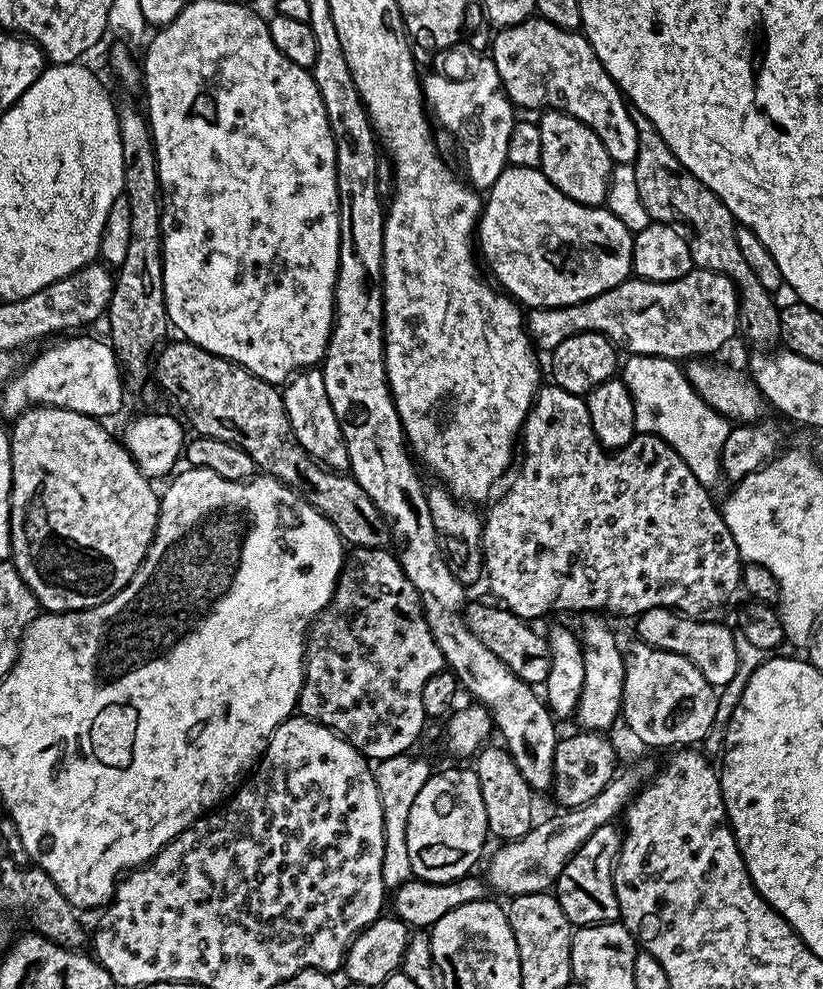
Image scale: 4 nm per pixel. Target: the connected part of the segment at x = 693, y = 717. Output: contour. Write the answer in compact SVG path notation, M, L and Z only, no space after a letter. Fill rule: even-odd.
M636 642L632 649L627 649L624 657L625 682L622 720L628 723L628 728L644 744L652 748L675 749L677 746L696 746L699 740L708 736L712 723L716 720L717 689L698 670L694 662L680 653L670 649L662 649L647 642Z

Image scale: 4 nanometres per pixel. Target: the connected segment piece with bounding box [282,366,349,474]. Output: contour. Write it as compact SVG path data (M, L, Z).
M313 366L303 372L296 373L291 380L283 385L284 405L290 418L290 426L294 426L294 434L298 442L313 456L319 464L331 468L341 474L349 471L348 451L342 438L342 426L334 414L334 406L330 406L330 397L326 394L324 373L319 367Z

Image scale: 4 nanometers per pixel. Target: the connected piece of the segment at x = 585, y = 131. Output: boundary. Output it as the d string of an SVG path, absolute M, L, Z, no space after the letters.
M541 111L538 123L542 130L542 162L539 169L546 179L574 202L603 205L608 198L614 162L606 146L602 146L602 138L598 138L590 126L565 112Z

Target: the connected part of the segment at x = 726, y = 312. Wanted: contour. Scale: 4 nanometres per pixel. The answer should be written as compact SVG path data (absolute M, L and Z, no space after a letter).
M698 267L674 282L629 278L589 300L561 308L538 308L526 316L528 334L540 350L554 349L558 342L566 342L574 334L600 332L617 349L625 348L625 353L656 355L677 362L711 357L711 352L737 335L739 322L736 283L714 270Z

